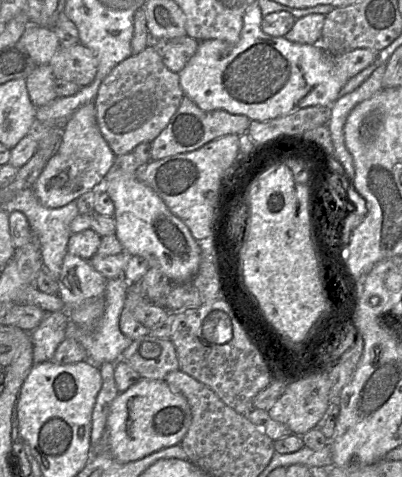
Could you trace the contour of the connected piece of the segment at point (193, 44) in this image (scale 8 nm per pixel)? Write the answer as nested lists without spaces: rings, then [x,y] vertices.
[[[184,35],[176,38],[151,39],[151,45],[161,57],[165,66],[179,73],[198,49],[199,41]]]

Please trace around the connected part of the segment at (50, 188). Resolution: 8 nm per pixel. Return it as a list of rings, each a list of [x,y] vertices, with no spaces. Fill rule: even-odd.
[[[94,102],[87,103],[68,119],[56,152],[46,163],[32,189],[44,207],[65,206],[85,192],[98,190],[115,157],[98,127]]]

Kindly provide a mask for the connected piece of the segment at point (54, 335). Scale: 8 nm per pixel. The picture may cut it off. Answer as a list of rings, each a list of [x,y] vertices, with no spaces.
[[[67,311],[46,313],[41,323],[30,332],[34,364],[52,361],[58,345],[66,338],[68,324]]]

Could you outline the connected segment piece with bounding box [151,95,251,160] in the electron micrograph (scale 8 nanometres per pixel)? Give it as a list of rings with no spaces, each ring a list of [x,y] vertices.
[[[184,95],[181,103],[162,132],[151,142],[151,160],[160,160],[180,153],[199,149],[206,143],[228,134],[247,133],[251,120],[245,115],[225,110],[203,111]]]

